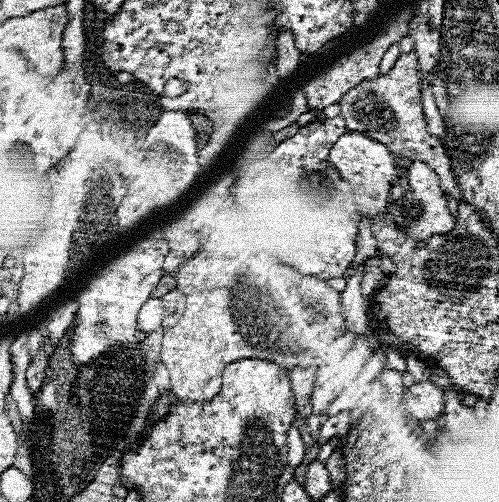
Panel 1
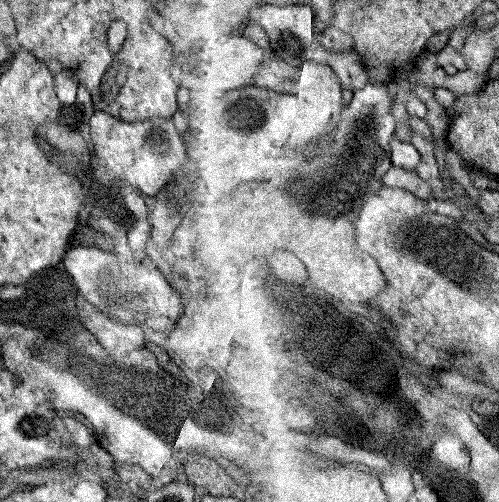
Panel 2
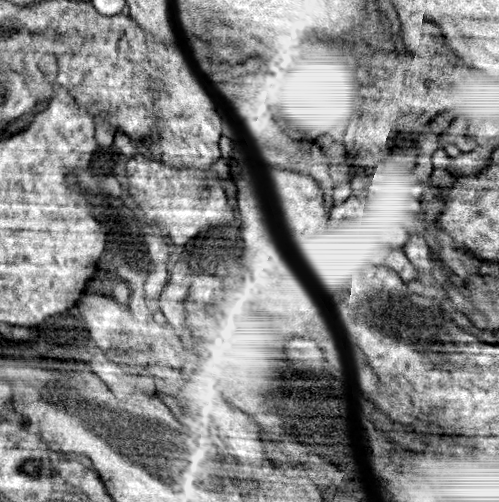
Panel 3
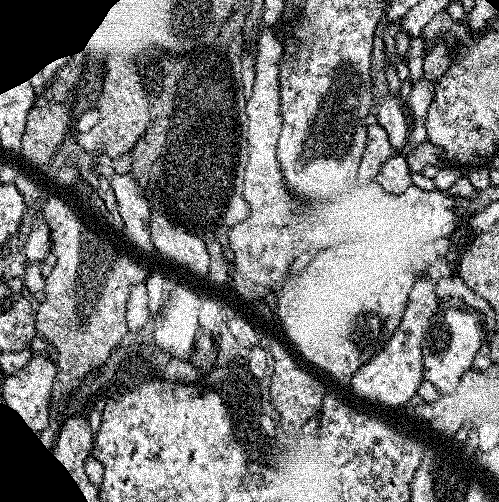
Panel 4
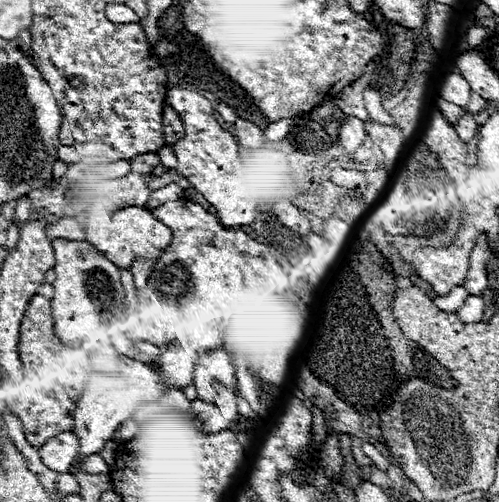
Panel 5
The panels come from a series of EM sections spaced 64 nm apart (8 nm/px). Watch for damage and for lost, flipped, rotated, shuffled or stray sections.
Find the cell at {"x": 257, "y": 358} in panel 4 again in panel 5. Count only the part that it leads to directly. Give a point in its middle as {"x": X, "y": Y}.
{"x": 250, "y": 135}

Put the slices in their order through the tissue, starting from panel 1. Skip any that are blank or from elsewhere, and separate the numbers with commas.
1, 2, 3, 4, 5

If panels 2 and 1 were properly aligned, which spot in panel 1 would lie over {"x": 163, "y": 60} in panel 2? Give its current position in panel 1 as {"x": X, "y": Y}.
{"x": 358, "y": 83}

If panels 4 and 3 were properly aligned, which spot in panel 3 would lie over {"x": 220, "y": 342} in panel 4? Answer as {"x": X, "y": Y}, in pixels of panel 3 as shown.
{"x": 133, "y": 284}

